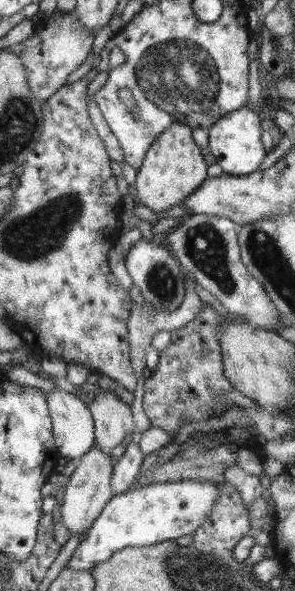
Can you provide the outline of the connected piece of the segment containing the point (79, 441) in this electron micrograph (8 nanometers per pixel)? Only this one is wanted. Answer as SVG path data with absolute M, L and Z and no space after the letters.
M58 388L45 395L58 452L61 457L78 461L94 448L96 442L94 420L87 400Z

